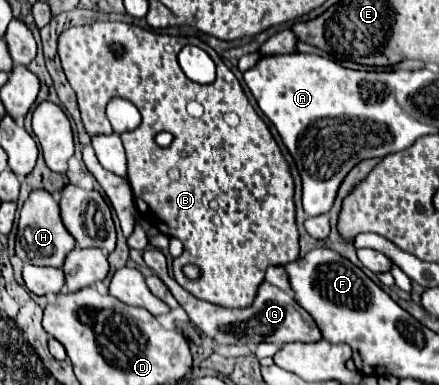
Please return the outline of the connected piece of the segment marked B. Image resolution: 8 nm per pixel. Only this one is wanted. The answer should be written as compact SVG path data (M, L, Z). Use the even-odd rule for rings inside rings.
M94 22L86 26L72 26L58 36L58 56L62 62L62 70L72 90L76 92L82 122L90 136L112 134L112 126L106 118L106 102L110 102L112 98L130 100L142 114L142 124L136 130L120 136L128 156L128 182L134 192L140 216L150 226L156 226L158 232L178 238L184 244L184 252L174 258L174 280L200 300L230 308L250 306L258 284L264 280L266 268L284 266L296 260L300 247L295 222L294 182L290 176L290 168L268 126L250 106L238 78L224 66L220 56L198 38L158 34L154 30L144 30L126 22ZM116 44L124 48L122 54L114 52ZM186 44L202 48L214 60L216 80L212 84L196 84L188 80L180 70L176 56ZM192 100L204 106L204 114L200 118L190 116L186 110L188 102ZM228 112L238 114L238 126L230 126L224 122L224 114ZM162 130L174 134L174 140L168 148L162 148L154 142L154 136ZM186 264L194 264L200 268L200 276L196 280L184 276L182 268Z

